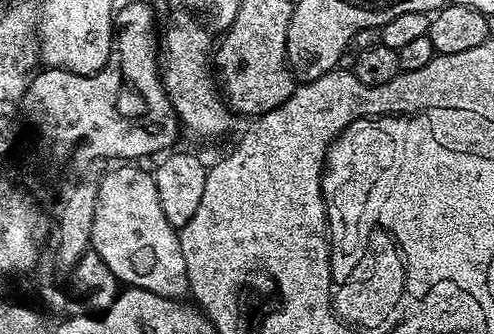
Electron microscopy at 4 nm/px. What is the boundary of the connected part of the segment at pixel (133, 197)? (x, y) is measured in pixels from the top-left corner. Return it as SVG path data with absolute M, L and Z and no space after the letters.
M120 163L117 169L112 169L104 178L98 181L98 203L94 207L94 227L92 228L92 244L91 248L102 259L102 263L106 263L106 267L110 267L110 271L114 271L116 280L125 286L134 289L145 289L146 291L154 291L154 295L162 295L163 297L175 297L184 299L189 296L188 277L186 275L186 259L182 259L182 247L180 246L180 234L169 221L166 220L166 211L162 211L162 203L158 199L158 187L156 186L155 176L151 172L148 173L144 169L139 169L136 163Z

